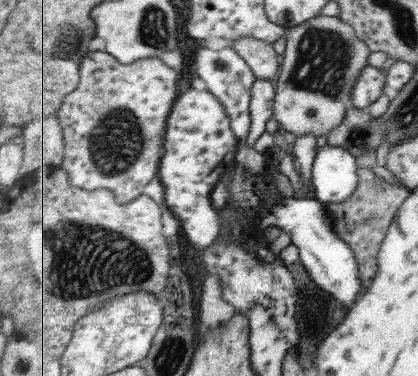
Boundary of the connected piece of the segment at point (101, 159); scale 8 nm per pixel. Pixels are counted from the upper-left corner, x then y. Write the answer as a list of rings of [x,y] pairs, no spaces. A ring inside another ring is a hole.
[[[106,51],[88,52],[81,66],[80,85],[64,101],[56,113],[62,128],[66,149],[61,167],[69,174],[71,185],[95,191],[108,189],[117,195],[119,204],[128,204],[145,194],[146,187],[156,178],[164,157],[166,121],[178,97],[180,71],[168,67],[160,59],[144,58],[131,64],[120,63]]]

